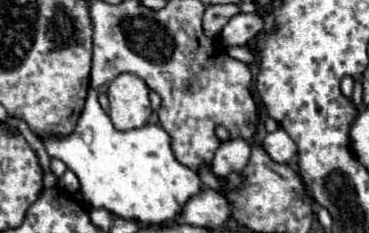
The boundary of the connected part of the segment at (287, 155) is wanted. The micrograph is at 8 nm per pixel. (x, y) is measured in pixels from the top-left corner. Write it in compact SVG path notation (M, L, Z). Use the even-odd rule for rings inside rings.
M277 130L267 134L263 142L265 152L279 164L289 164L297 156L297 144L291 140L291 136L285 130Z

